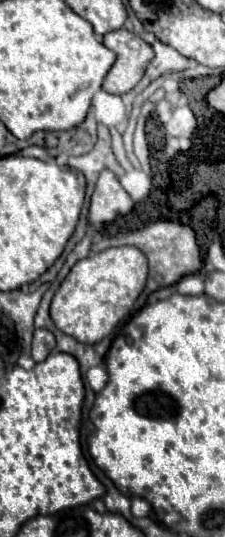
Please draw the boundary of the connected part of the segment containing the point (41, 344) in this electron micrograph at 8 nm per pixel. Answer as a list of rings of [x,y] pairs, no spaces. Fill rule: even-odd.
[[[38,328],[34,332],[34,340],[32,340],[32,358],[34,362],[42,362],[52,350],[54,350],[54,334],[50,330],[42,330]]]

